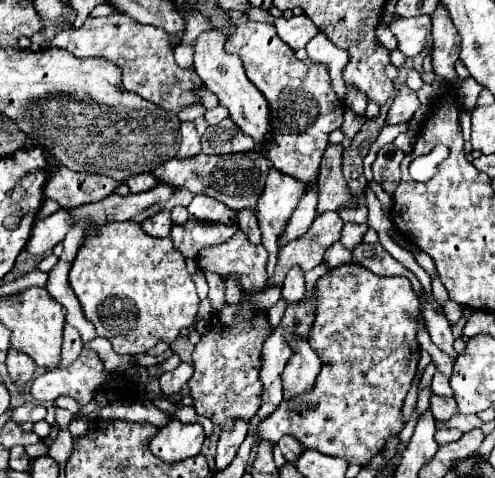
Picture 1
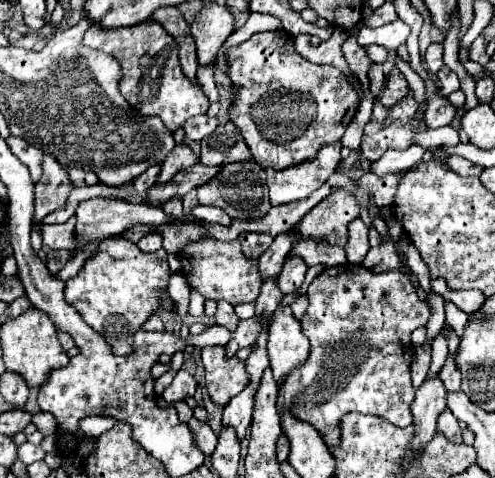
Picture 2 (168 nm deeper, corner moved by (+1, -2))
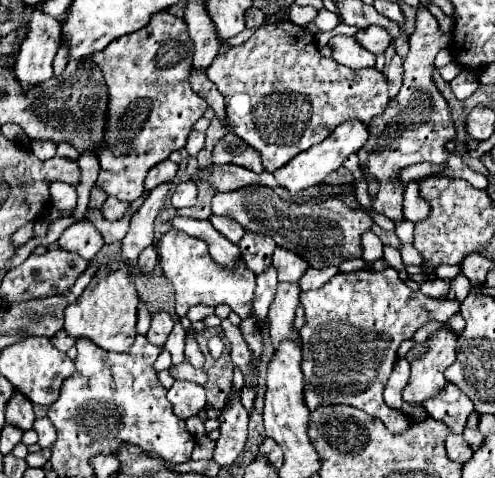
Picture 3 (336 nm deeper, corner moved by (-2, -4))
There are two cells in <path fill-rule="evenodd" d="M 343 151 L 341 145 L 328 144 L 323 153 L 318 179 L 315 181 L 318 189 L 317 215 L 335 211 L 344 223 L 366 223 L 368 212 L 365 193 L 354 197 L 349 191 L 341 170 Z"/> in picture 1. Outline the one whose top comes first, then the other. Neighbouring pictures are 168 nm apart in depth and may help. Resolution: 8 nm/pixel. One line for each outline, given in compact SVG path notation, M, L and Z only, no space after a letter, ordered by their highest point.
M329 145L323 153L318 179L315 183L318 189L317 215L324 212L340 210L353 210L357 207L354 195L347 187L343 176L341 145Z
M365 193L356 196L355 199L357 204L355 209L338 211L338 214L344 223L352 222L362 224L367 222L368 212Z

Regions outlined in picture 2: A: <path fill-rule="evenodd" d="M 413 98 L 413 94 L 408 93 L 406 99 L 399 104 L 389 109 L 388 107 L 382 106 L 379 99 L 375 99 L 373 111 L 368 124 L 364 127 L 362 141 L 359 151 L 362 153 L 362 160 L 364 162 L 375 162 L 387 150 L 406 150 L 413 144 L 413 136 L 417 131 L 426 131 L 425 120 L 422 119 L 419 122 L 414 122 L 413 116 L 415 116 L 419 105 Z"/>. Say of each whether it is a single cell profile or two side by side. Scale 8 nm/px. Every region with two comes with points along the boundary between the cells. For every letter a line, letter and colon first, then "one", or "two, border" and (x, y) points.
A: one

